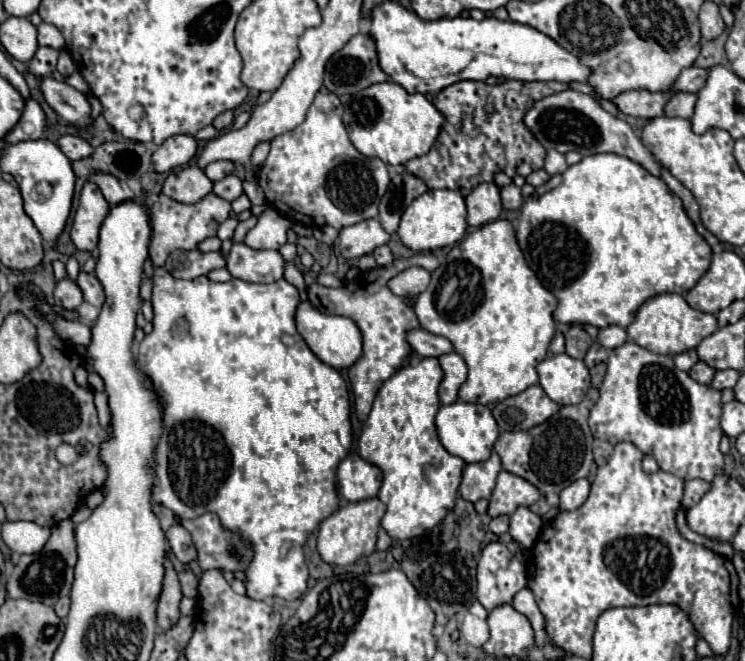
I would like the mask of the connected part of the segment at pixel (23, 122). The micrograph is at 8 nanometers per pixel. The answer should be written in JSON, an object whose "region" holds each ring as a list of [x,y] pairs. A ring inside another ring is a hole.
{"region":[[[28,98],[20,122],[6,134],[4,142],[18,144],[24,140],[38,140],[38,138],[42,138],[42,134],[46,130],[48,130],[48,118],[46,118],[42,106],[38,104],[38,100]]]}

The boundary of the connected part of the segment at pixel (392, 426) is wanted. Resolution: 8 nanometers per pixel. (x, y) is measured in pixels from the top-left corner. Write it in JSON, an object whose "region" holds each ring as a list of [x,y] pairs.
{"region":[[[424,358],[418,366],[398,370],[380,386],[358,440],[360,456],[382,470],[384,478],[378,498],[386,504],[386,514],[380,526],[394,540],[420,536],[454,508],[464,462],[450,456],[436,434],[434,418],[440,408],[440,380],[442,368],[436,358]]]}

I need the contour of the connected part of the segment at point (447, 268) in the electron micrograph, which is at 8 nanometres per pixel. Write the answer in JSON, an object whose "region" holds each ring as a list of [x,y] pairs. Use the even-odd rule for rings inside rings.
{"region":[[[494,220],[482,228],[470,232],[462,242],[458,242],[446,256],[446,262],[432,272],[432,280],[416,302],[416,316],[420,328],[430,334],[444,336],[452,342],[454,352],[458,352],[466,366],[468,378],[458,390],[462,402],[474,404],[496,404],[510,396],[524,392],[528,386],[538,382],[536,366],[546,358],[550,340],[556,332],[554,318],[550,314],[556,308],[556,298],[528,268],[518,242],[514,240],[514,228],[508,220]]]}

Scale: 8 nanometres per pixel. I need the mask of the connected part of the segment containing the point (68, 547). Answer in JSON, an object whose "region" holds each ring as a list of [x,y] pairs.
{"region":[[[62,520],[52,528],[52,536],[38,554],[20,556],[14,572],[8,578],[8,596],[10,598],[26,598],[34,602],[42,602],[54,606],[62,596],[70,594],[70,586],[74,580],[76,566],[76,542],[74,542],[74,522]]]}

